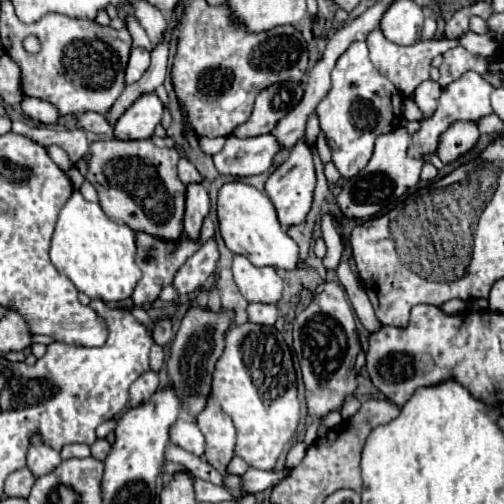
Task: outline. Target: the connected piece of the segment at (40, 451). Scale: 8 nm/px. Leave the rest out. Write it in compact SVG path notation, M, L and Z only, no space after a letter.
M33 436L31 448L27 452L27 468L33 472L33 476L39 478L41 474L51 474L59 464L61 464L59 452L41 444L41 440L37 436Z

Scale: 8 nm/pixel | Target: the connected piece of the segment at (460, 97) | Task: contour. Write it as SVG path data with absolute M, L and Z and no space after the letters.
M465 72L459 80L451 82L449 86L443 88L441 92L441 100L439 100L439 108L435 110L435 114L427 120L421 120L421 128L417 130L417 134L413 134L413 146L409 146L409 154L417 154L417 158L427 156L427 154L435 154L437 152L437 144L441 134L457 120L471 120L471 122L479 122L483 116L491 114L491 104L489 104L489 94L495 90L495 86L485 80L481 74L477 72Z

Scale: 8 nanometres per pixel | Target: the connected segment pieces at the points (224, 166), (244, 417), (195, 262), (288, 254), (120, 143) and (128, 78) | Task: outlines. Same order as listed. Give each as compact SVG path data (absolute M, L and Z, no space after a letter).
M271 134L243 140L237 136L229 136L225 148L213 156L213 162L217 172L223 176L247 178L269 170L279 150L281 146Z
M253 322L233 326L227 332L225 342L225 352L217 360L213 372L211 396L237 428L235 454L253 468L271 470L299 424L299 400L291 352L277 328Z
M211 238L179 268L173 286L181 296L199 290L217 270L217 262L219 262L219 248L215 238Z
M229 182L219 190L217 200L219 230L227 248L249 258L253 266L273 266L281 270L295 270L299 266L299 246L283 232L273 202L257 188L243 182Z
M97 140L87 152L85 178L95 186L99 194L99 204L103 212L131 230L153 234L165 242L179 242L185 234L183 214L185 214L185 190L187 186L177 176L177 162L181 154L177 148L157 148L151 140Z
M133 48L129 64L127 64L127 72L125 72L125 84L137 82L145 74L145 70L149 68L149 62L151 62L149 50L145 50L145 48Z

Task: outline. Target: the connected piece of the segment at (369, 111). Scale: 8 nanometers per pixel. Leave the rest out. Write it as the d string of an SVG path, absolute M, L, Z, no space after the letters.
M353 42L337 60L331 72L331 90L317 106L321 130L327 136L333 162L343 178L353 178L361 172L373 154L375 138L395 130L403 118L401 102L403 94L371 64L367 44Z

